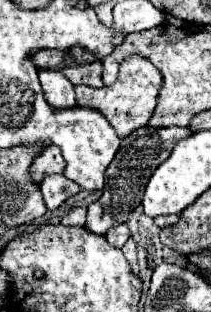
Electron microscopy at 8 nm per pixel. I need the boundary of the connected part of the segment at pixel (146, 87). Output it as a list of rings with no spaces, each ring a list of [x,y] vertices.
[[[130,56],[121,63],[129,63],[129,68],[120,70],[120,76],[112,86],[104,86],[104,88],[76,86],[76,102],[78,102],[78,106],[88,106],[88,108],[100,110],[108,118],[108,122],[114,126],[116,134],[120,138],[126,138],[136,128],[146,126],[150,116],[154,114],[162,74],[148,60],[140,60],[138,56]]]

